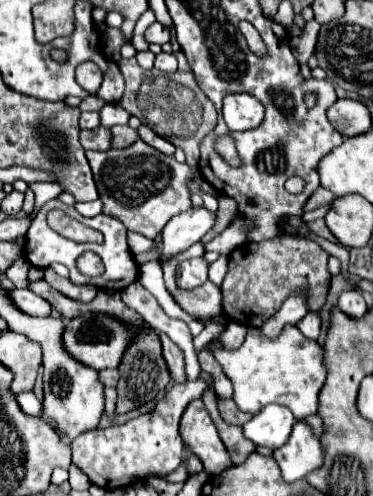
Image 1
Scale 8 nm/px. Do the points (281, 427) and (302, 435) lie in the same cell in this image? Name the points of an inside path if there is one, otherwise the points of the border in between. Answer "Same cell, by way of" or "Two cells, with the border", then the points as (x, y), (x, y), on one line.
Two cells, with the border (274, 450), (280, 449), (287, 443), (296, 420)

